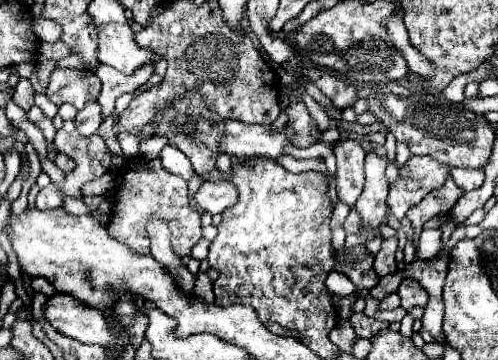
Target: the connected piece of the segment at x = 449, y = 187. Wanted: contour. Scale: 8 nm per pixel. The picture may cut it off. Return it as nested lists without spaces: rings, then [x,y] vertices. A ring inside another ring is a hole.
[[[447,177],[447,181],[443,183],[443,187],[433,189],[421,203],[413,205],[413,207],[407,211],[407,219],[411,221],[411,225],[413,225],[413,229],[415,229],[415,235],[413,235],[413,245],[415,245],[415,247],[419,245],[419,235],[421,235],[421,231],[423,231],[423,225],[425,225],[429,219],[433,219],[433,217],[449,215],[461,195],[463,195],[463,189],[457,187],[451,177]]]

